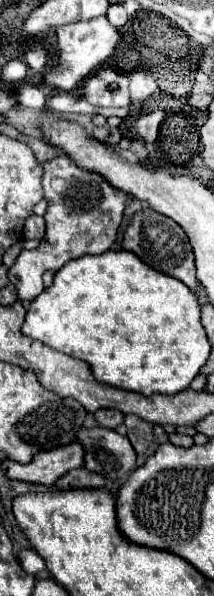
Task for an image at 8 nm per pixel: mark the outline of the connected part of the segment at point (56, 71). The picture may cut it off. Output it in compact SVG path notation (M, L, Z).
M95 17L89 21L77 21L77 23L57 27L59 63L45 71L45 77L43 77L45 89L71 91L79 81L83 81L97 65L101 65L113 53L117 43L119 43L119 33L107 21L107 17Z

